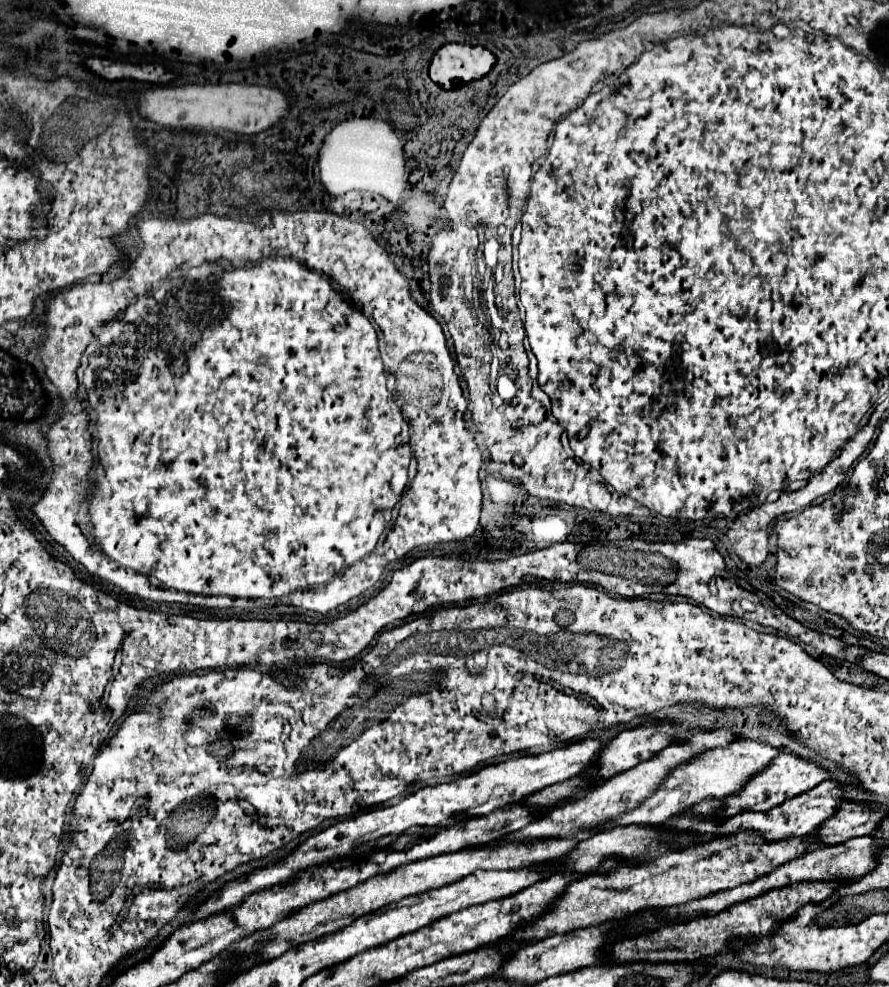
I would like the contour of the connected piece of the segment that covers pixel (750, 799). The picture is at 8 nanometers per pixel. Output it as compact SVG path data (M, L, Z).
M779 754L777 758L773 758L769 762L767 768L763 768L759 774L749 778L739 792L733 792L721 800L721 810L719 810L717 818L731 818L743 810L751 810L751 812L771 810L773 806L779 806L787 798L795 798L795 796L803 794L805 790L815 788L819 782L823 782L827 778L829 778L829 772L819 768L813 762L805 762L793 754Z

